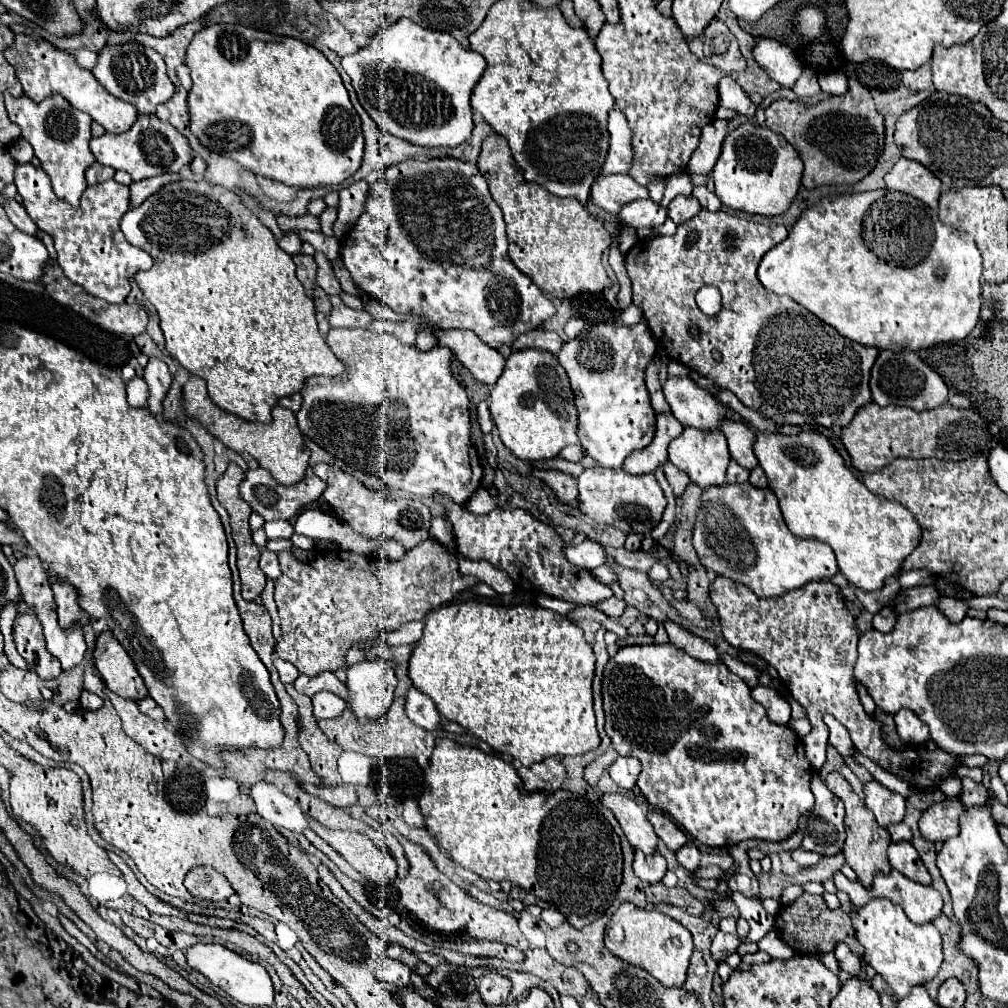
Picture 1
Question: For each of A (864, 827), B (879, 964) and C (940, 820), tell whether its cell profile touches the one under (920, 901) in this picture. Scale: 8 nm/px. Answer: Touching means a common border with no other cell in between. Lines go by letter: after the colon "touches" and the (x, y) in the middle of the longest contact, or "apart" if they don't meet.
A: touches (872, 880)
B: touches (898, 905)
C: apart

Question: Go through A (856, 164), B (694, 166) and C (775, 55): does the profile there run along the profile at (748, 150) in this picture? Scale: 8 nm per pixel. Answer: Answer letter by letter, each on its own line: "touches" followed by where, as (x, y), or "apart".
A: touches (790, 145)
B: touches (719, 153)
C: apart

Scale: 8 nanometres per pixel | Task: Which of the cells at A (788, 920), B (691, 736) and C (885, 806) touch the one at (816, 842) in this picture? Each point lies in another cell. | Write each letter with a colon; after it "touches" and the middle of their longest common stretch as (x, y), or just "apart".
A: apart
B: touches (814, 801)
C: apart

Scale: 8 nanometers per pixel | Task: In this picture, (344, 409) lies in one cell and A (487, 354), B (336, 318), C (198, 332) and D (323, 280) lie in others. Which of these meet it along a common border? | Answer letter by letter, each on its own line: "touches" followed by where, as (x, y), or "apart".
A: touches (445, 347)
B: touches (350, 327)
C: touches (326, 375)
D: apart

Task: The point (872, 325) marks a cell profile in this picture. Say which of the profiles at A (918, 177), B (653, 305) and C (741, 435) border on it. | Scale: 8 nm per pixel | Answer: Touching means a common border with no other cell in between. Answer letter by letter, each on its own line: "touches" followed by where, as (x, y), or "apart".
A: touches (909, 195)
B: touches (803, 305)
C: apart

